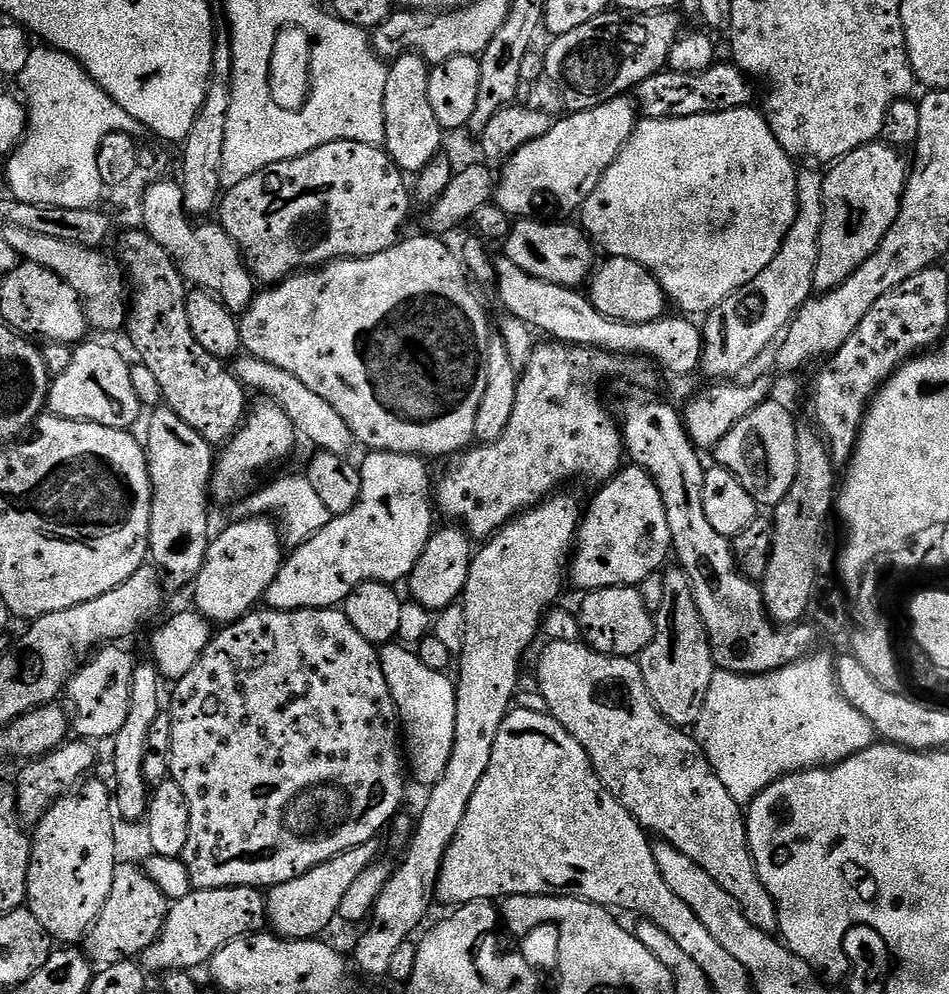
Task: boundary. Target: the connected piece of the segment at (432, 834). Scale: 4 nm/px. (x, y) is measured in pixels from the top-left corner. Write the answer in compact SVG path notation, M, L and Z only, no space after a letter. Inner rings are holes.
M553 494L540 501L534 508L520 513L514 520L508 521L494 536L479 545L472 557L470 574L466 578L462 603L466 614L466 638L462 642L462 650L458 654L460 677L455 677L456 713L454 714L454 748L450 750L450 762L446 762L446 771L442 778L427 789L428 801L424 809L414 820L412 835L406 845L408 853L400 865L395 865L392 876L384 881L384 889L378 894L376 905L368 929L360 936L356 944L356 964L368 976L387 977L390 970L390 957L413 935L411 932L424 920L428 907L434 904L436 878L444 861L450 842L454 842L454 834L458 834L458 826L462 826L462 817L466 815L466 806L470 806L470 798L474 798L474 790L478 790L478 782L482 782L482 774L486 774L486 766L490 766L490 754L494 754L494 738L498 738L498 730L513 707L512 695L516 692L516 683L520 680L520 663L524 660L524 651L532 644L536 632L541 631L545 612L557 603L560 591L566 584L566 569L574 551L576 530L582 519L582 504L572 496Z

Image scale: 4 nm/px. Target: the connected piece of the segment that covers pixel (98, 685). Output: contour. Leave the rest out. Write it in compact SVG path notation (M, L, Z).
M113 642L95 649L68 679L66 708L70 713L70 728L85 741L95 742L100 738L116 736L126 723L126 714L130 714L130 682L134 659L120 648L123 647Z

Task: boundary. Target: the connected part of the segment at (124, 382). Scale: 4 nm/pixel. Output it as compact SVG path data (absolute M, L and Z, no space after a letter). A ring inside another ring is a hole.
M81 342L72 349L70 364L54 376L48 386L46 408L53 416L67 420L81 420L98 426L131 429L132 423L142 413L138 394L130 383L132 364L124 361L124 356L108 344L88 344Z

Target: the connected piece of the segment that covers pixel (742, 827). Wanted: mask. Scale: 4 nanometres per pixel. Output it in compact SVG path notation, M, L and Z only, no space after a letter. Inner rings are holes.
M553 640L545 643L545 645L544 653L540 656L540 665L536 668L536 680L540 683L540 696L544 699L545 704L543 704L543 707L580 743L582 750L586 750L586 754L594 766L602 786L606 786L606 790L615 796L616 801L640 823L640 827L645 832L653 837L665 840L670 846L674 846L674 850L680 850L686 858L698 862L698 866L702 866L702 870L706 870L706 874L710 874L710 878L714 878L714 882L718 882L718 886L722 886L722 890L726 890L726 894L730 894L730 898L734 898L734 902L738 902L742 914L746 914L746 918L753 926L769 934L775 933L780 927L778 910L774 898L770 898L766 886L756 873L756 863L752 861L752 852L748 848L748 822L745 809L738 802L734 802L734 798L730 798L730 794L726 791L726 786L722 786L722 782L718 782L718 774L714 774L706 754L696 743L695 735L689 734L683 727L676 727L671 724L655 708L655 704L644 685L639 663L635 659L626 656L607 656L601 652L596 652L583 642L558 642Z

